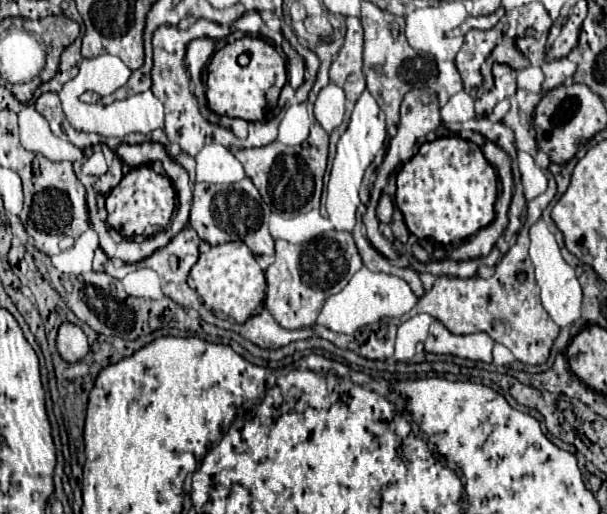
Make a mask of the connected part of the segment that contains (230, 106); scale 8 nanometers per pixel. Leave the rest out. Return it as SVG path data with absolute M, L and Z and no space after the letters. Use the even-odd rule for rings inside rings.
M253 37L237 39L225 45L221 51L217 51L211 57L207 73L209 73L209 79L207 79L209 109L217 115L239 117L245 121L261 121L267 115L267 111L277 105L279 93L287 83L285 59L267 41L253 39ZM241 53L249 55L251 59L247 67L241 67L237 63L237 57Z

